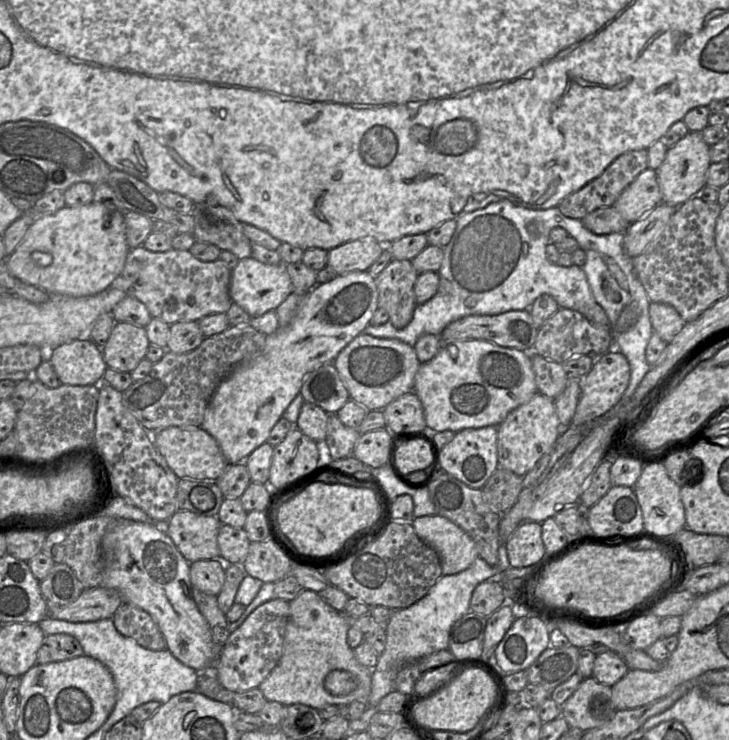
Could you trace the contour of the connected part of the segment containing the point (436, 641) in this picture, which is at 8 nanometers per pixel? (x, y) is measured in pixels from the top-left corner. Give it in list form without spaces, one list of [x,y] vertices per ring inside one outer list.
[[[505,544],[498,549],[498,566],[490,566],[483,558],[477,557],[467,569],[452,575],[442,575],[424,597],[413,605],[392,610],[386,625],[386,647],[379,655],[372,669],[371,692],[367,707],[376,707],[379,701],[395,690],[395,679],[400,668],[409,661],[446,650],[452,626],[470,611],[470,600],[474,589],[486,580],[494,580],[510,567]]]

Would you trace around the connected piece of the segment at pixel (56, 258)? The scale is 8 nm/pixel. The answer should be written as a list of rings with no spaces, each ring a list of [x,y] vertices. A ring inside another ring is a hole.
[[[92,202],[38,215],[17,248],[5,259],[8,271],[48,294],[85,297],[100,293],[121,274],[130,250],[124,214]]]

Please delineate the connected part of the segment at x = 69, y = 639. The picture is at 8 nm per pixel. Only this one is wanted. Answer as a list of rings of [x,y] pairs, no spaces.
[[[69,634],[45,635],[37,653],[37,664],[59,662],[84,655],[80,642]]]

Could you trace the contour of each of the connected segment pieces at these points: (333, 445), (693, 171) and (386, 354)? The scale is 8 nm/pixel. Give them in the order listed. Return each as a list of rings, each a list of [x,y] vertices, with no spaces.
[[[329,414],[325,443],[332,460],[352,455],[360,436],[358,429],[344,425],[336,414]]]
[[[689,131],[676,144],[668,148],[663,163],[655,170],[662,203],[678,207],[694,197],[706,186],[706,175],[710,165],[710,146],[704,142],[700,132]]]
[[[366,333],[356,336],[343,348],[333,361],[339,375],[347,388],[350,399],[363,405],[367,411],[383,410],[401,395],[414,389],[414,380],[421,366],[413,346],[398,339],[378,338]]]

